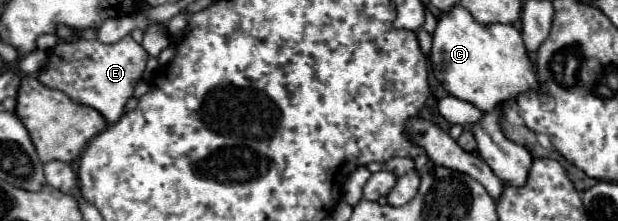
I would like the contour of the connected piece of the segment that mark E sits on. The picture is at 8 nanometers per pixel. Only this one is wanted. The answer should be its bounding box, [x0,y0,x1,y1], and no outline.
[37,24,149,124]

